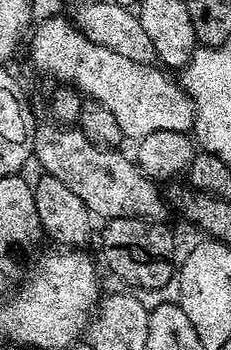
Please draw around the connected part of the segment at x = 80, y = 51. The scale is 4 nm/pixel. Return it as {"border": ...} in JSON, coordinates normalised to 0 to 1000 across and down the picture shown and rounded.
{"border":[[[303,49],[203,51],[152,86],[134,109],[134,177],[169,200],[225,211],[255,240],[320,246],[346,269],[398,291],[455,297],[489,331],[506,331],[506,354],[524,354],[537,397],[606,400],[662,377],[766,377],[810,383],[844,354],[844,300],[792,260],[788,243],[758,234],[684,186],[636,189],[632,174],[597,177],[558,160],[524,160],[524,149],[489,149],[403,114],[385,114],[359,89],[325,71]]]}

